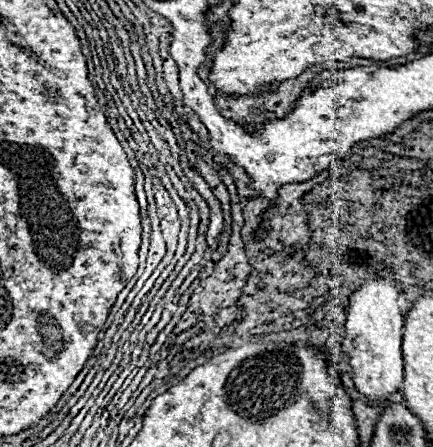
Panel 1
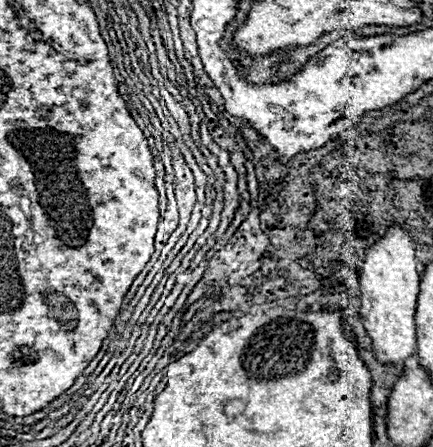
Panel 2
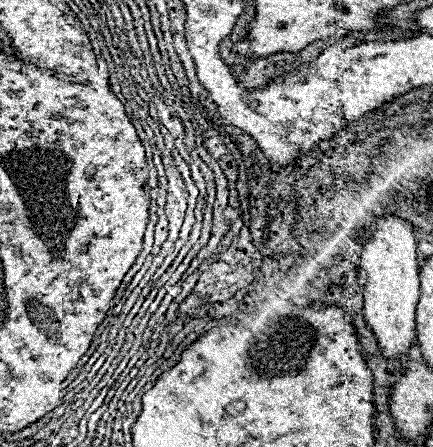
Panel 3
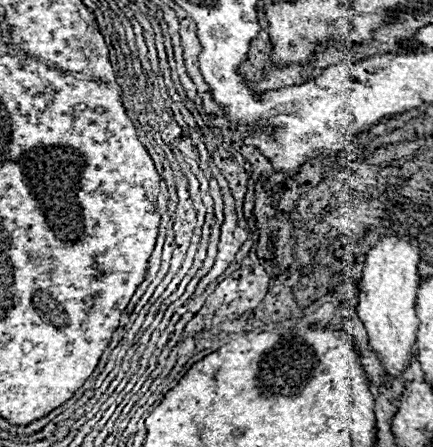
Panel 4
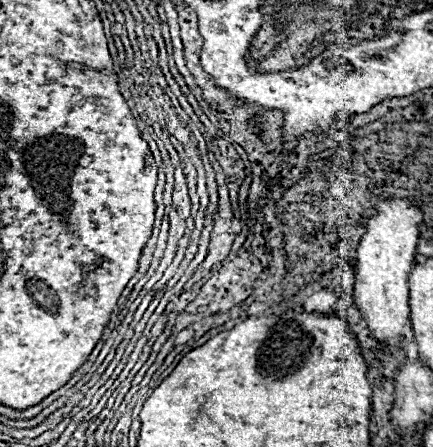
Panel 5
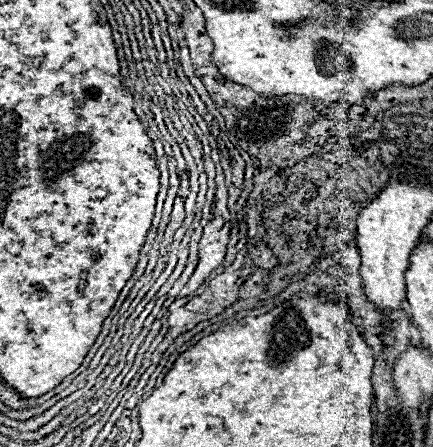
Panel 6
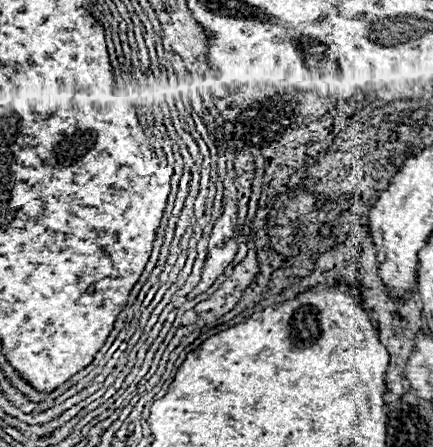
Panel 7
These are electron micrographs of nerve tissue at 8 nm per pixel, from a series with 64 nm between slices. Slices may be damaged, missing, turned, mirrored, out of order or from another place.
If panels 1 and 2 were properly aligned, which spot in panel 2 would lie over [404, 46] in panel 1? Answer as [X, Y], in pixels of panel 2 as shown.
[419, 16]

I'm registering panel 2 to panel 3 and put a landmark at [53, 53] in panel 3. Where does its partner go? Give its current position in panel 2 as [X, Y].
[66, 35]

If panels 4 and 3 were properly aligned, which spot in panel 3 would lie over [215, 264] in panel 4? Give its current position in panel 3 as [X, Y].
[206, 246]

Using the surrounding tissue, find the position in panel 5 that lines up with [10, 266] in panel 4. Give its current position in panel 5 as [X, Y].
[5, 254]

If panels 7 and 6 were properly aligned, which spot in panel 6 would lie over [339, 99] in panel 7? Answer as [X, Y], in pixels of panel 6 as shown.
[342, 100]

